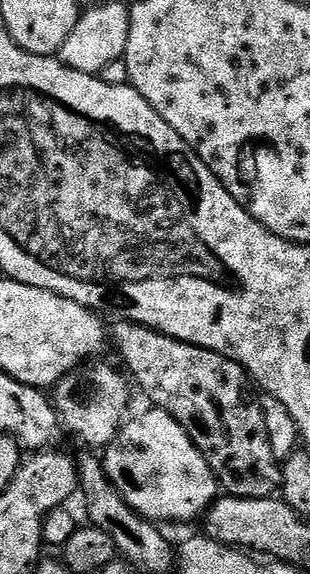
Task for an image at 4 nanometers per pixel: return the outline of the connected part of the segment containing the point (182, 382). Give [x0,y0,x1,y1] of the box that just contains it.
[112,322,282,498]

